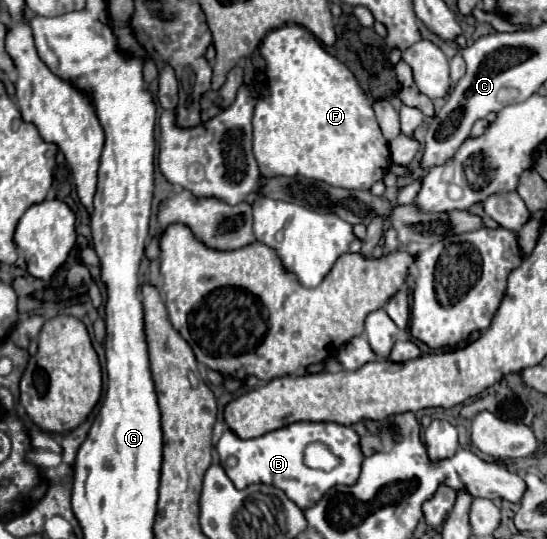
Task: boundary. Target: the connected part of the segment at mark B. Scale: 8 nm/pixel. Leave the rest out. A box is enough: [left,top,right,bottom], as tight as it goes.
[217,421,365,511]

